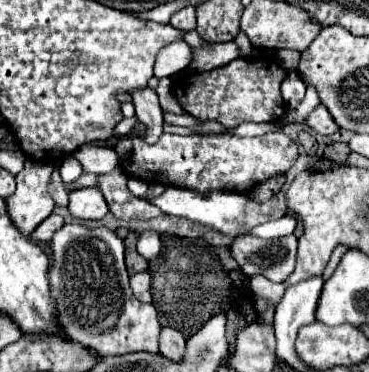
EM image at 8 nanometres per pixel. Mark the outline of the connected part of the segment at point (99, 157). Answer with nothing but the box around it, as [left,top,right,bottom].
[74,145,118,173]

